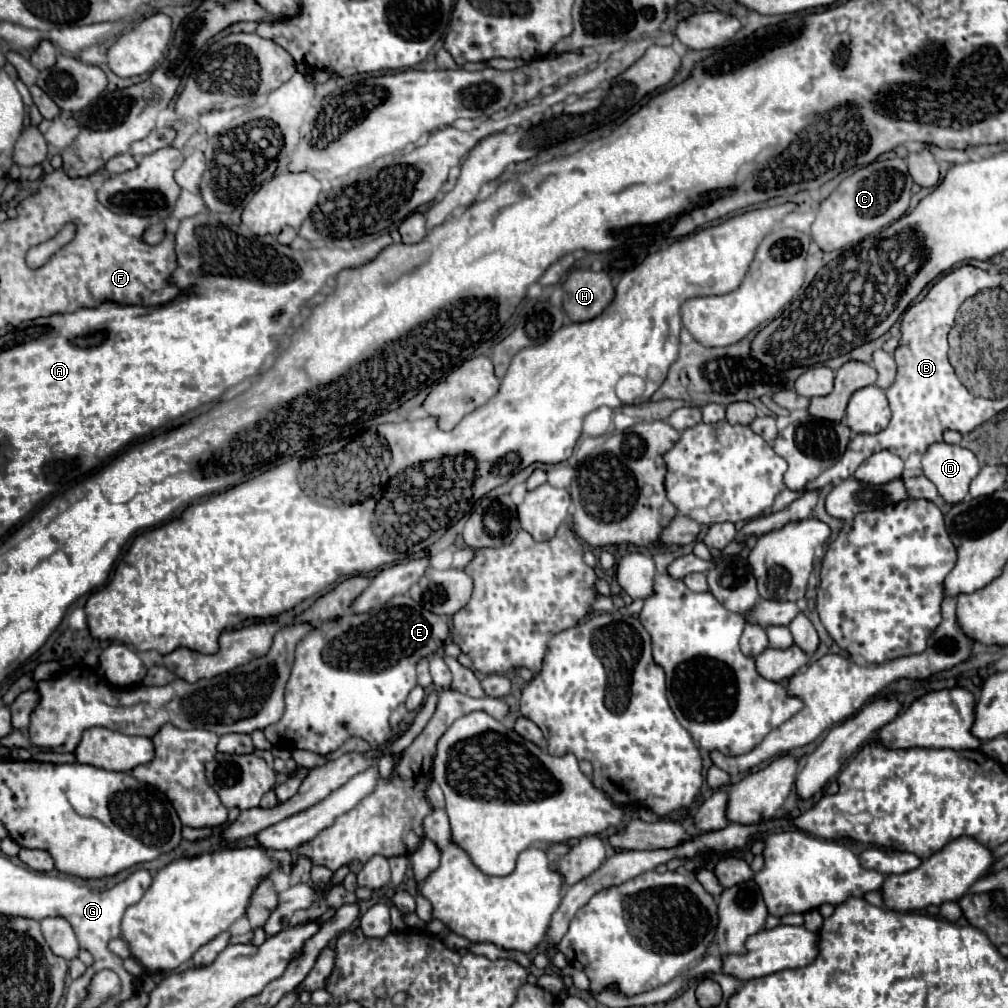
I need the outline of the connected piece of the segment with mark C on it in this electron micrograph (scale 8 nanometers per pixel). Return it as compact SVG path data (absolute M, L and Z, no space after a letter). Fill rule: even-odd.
M876 159L874 163L846 177L832 191L832 195L820 203L820 209L812 223L812 239L822 251L836 251L852 243L860 243L868 235L892 225L892 221L900 219L906 213L912 197L910 189L912 177L904 159Z

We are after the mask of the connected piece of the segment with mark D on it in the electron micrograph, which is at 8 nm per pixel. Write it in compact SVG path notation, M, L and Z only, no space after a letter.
M934 443L922 455L924 475L938 487L946 503L960 503L968 497L970 481L978 475L980 463L976 455L960 445Z

